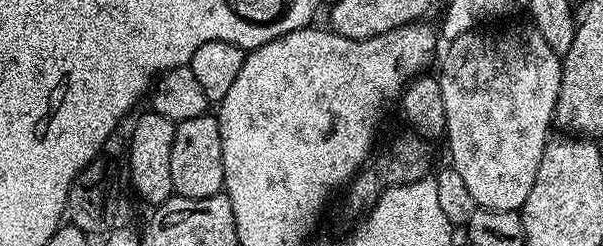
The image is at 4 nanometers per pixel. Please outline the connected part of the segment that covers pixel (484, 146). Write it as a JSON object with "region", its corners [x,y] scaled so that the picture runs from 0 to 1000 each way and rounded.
{"region":[[[886,106],[874,114],[854,114],[849,130],[801,130],[789,122],[765,138],[755,163],[740,183],[741,215],[735,228],[735,264],[725,289],[725,321],[731,350],[731,402],[738,415],[738,496],[741,533],[738,541],[738,589],[748,614],[746,679],[765,707],[771,736],[771,760],[778,768],[778,789],[784,789],[789,833],[796,846],[811,854],[844,854],[846,862],[861,862],[866,850],[871,805],[877,805],[877,772],[884,772],[884,724],[891,724],[891,675],[897,675],[900,618],[907,606],[910,549],[907,533],[917,520],[920,480],[920,435],[924,431],[924,382],[930,366],[930,301],[934,297],[934,248],[914,199],[910,171],[897,154],[897,138]]]}

